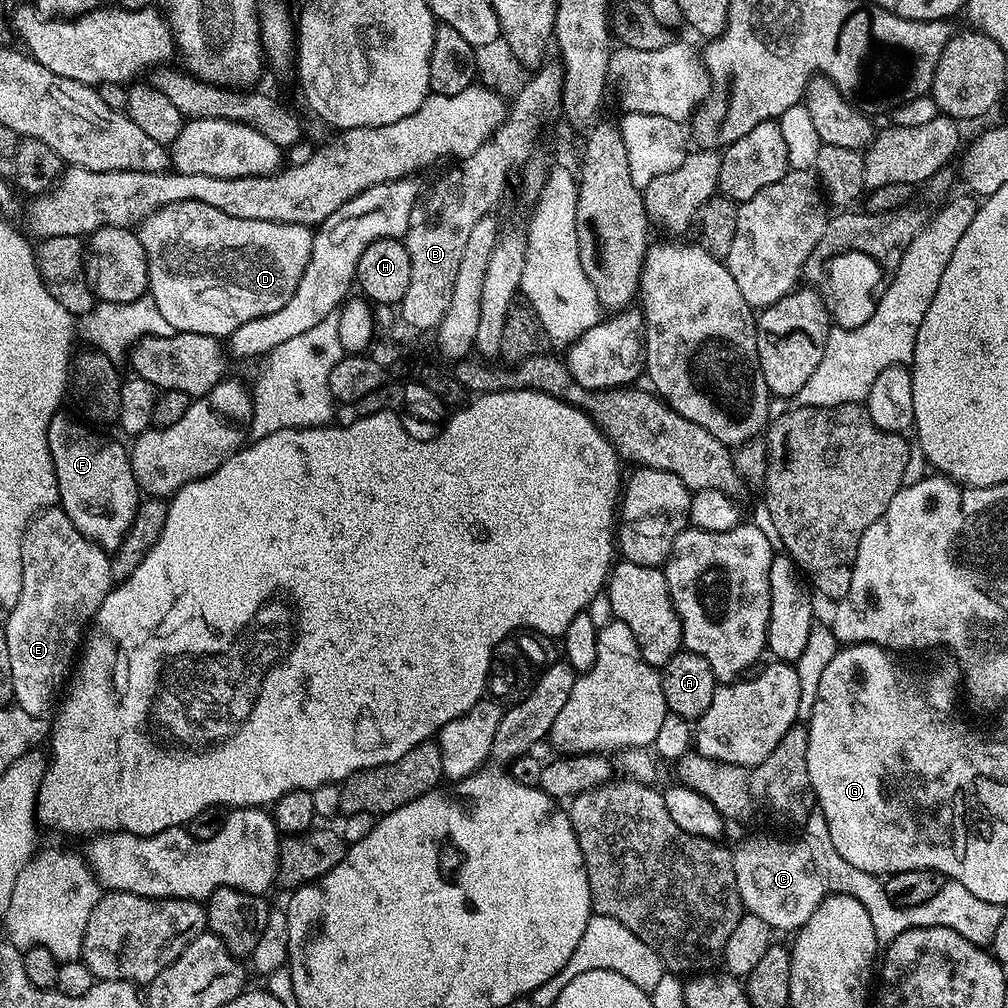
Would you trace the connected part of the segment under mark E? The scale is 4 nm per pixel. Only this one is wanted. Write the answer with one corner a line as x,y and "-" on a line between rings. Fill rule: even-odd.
53,506
39,512
24,531
22,566
22,594
18,594
18,602
7,613
8,625
3,625
2,630
6,634
6,646
10,646
10,674
15,703
30,715
43,716
52,703
52,707
57,703
58,693
69,679
82,637
91,625
92,615
114,587
112,562
109,553
83,536
63,508

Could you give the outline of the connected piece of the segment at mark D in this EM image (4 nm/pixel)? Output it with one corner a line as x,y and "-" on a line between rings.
187,200
167,204
138,224
148,262
150,298
175,331
228,338
244,322
282,310
290,301
310,261
313,233
307,224
234,218
214,206
206,206
206,202

